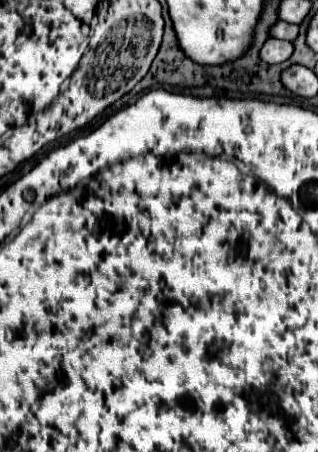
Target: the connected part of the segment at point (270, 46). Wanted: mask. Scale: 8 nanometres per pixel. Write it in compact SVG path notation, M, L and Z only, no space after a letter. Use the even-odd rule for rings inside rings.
M267 39L259 51L259 57L265 63L283 63L289 59L293 53L293 43L291 41L281 41L281 39Z

